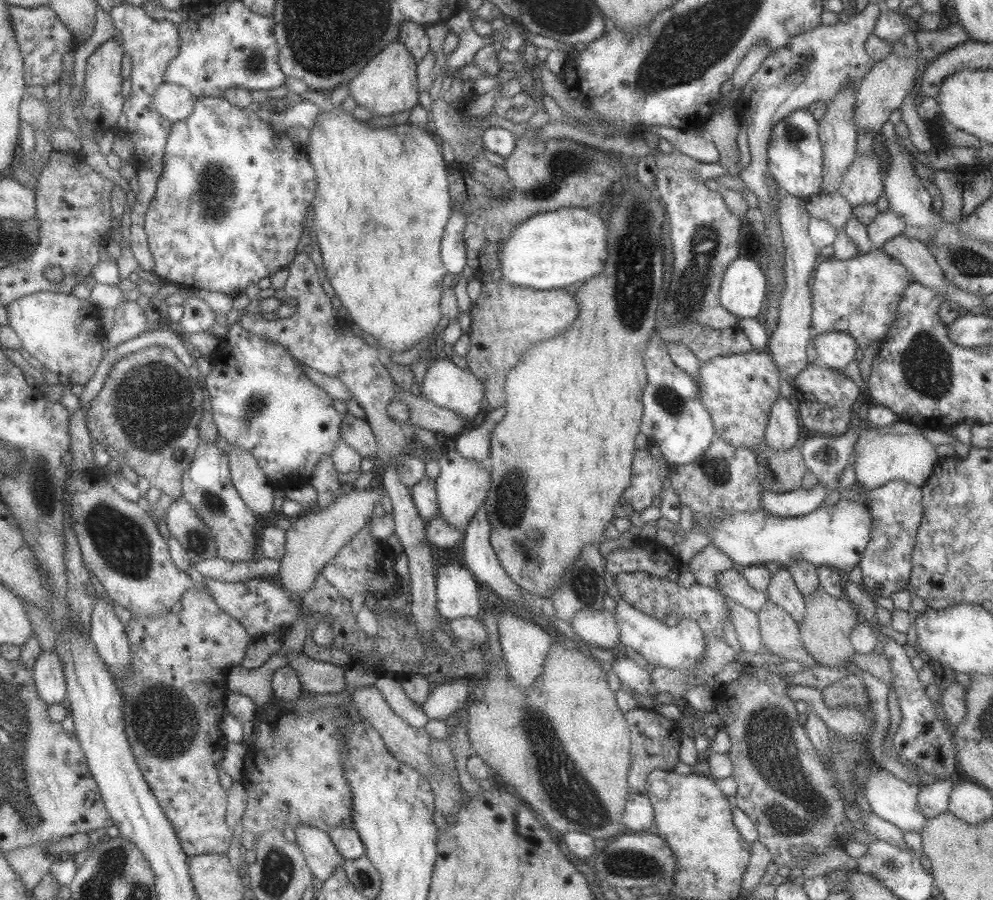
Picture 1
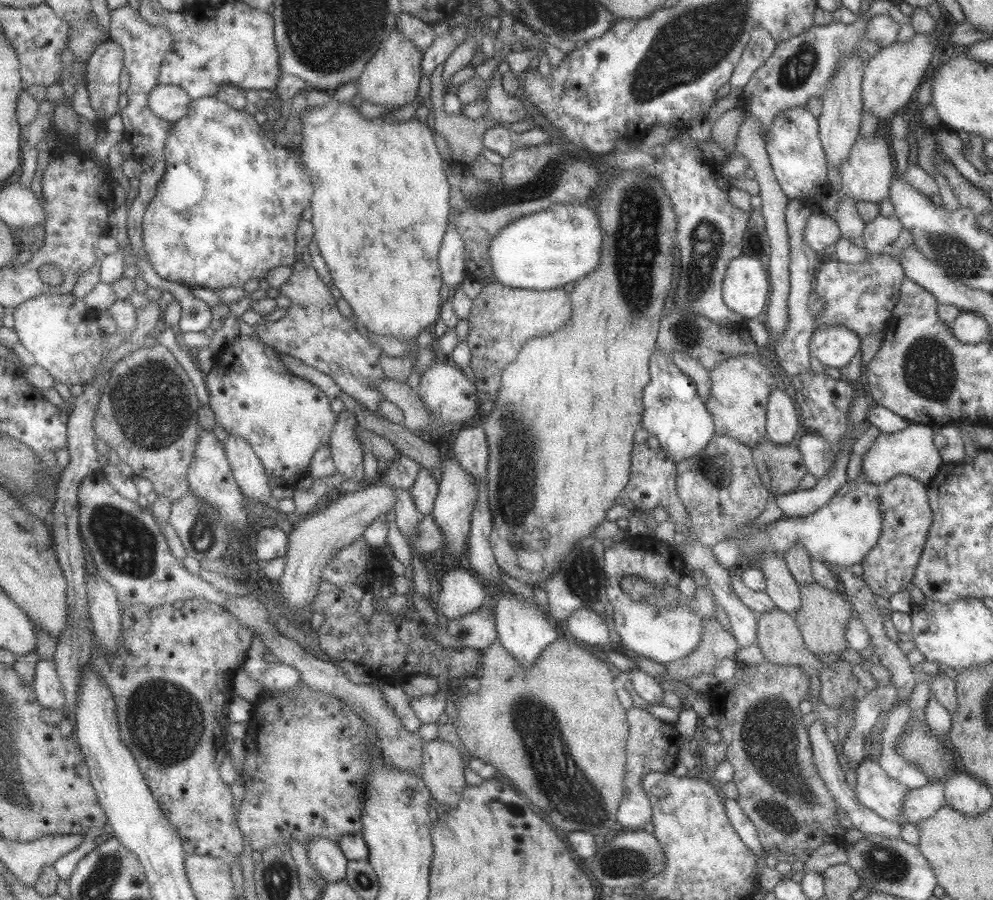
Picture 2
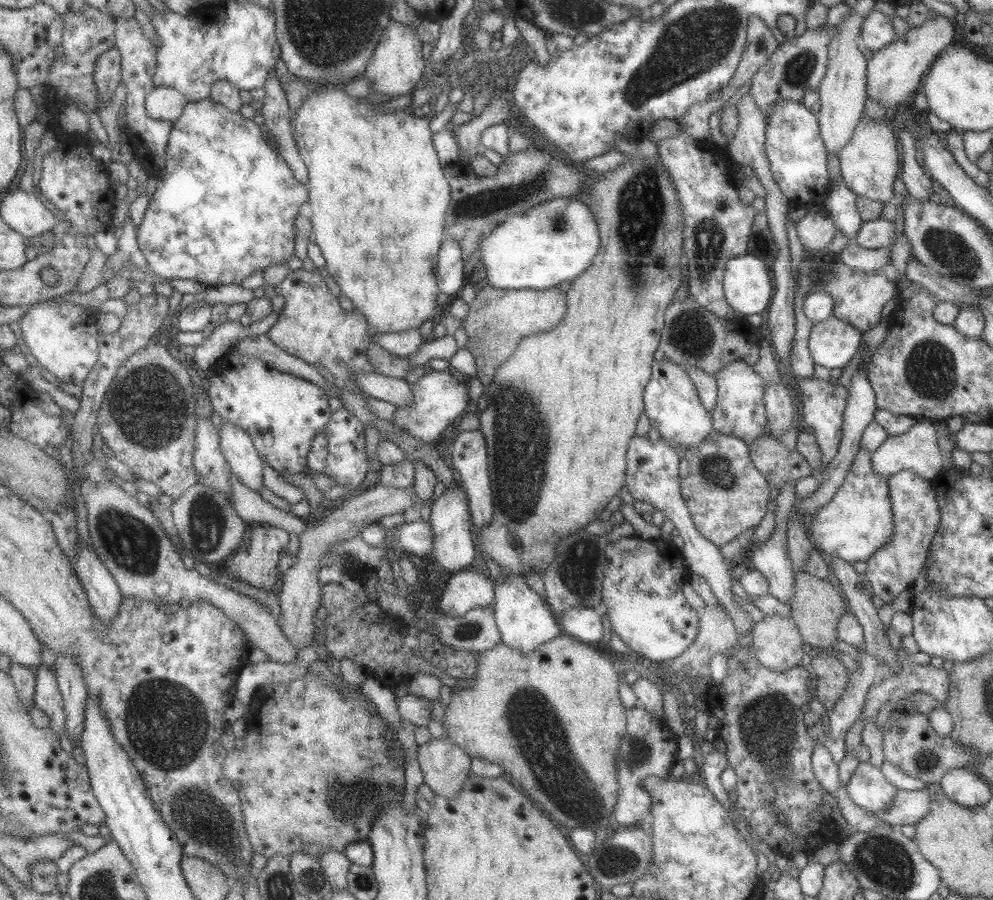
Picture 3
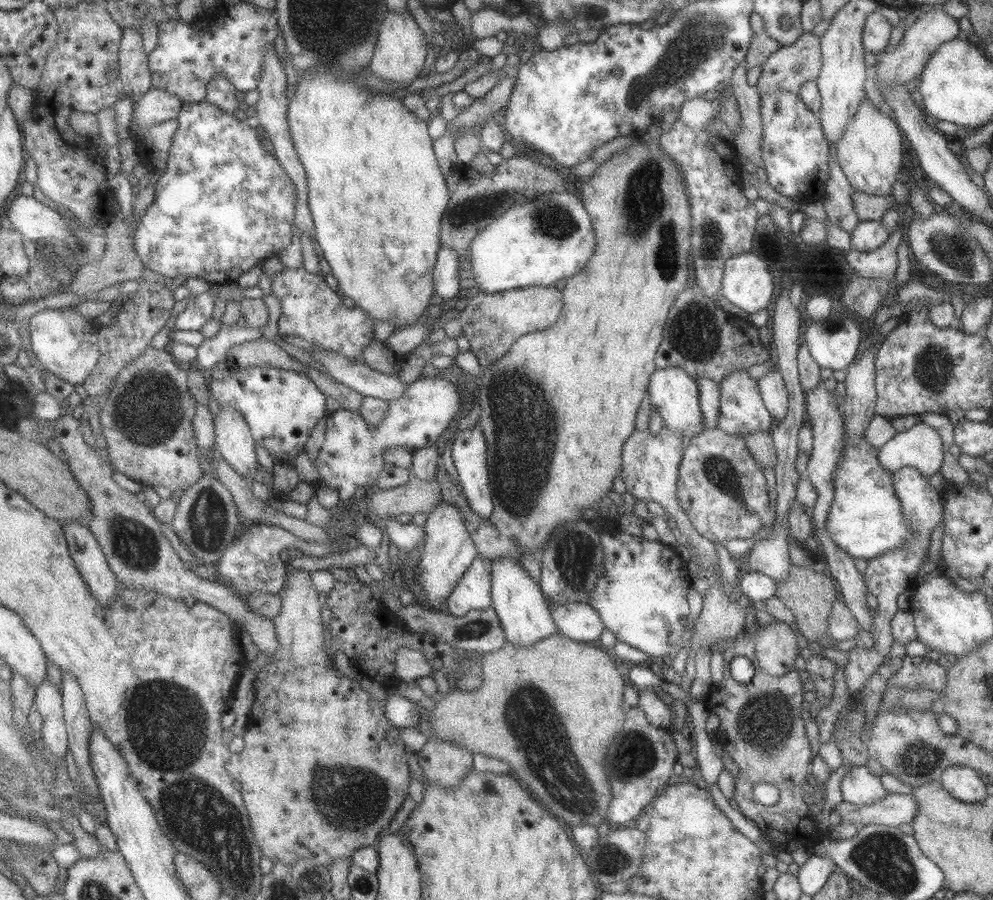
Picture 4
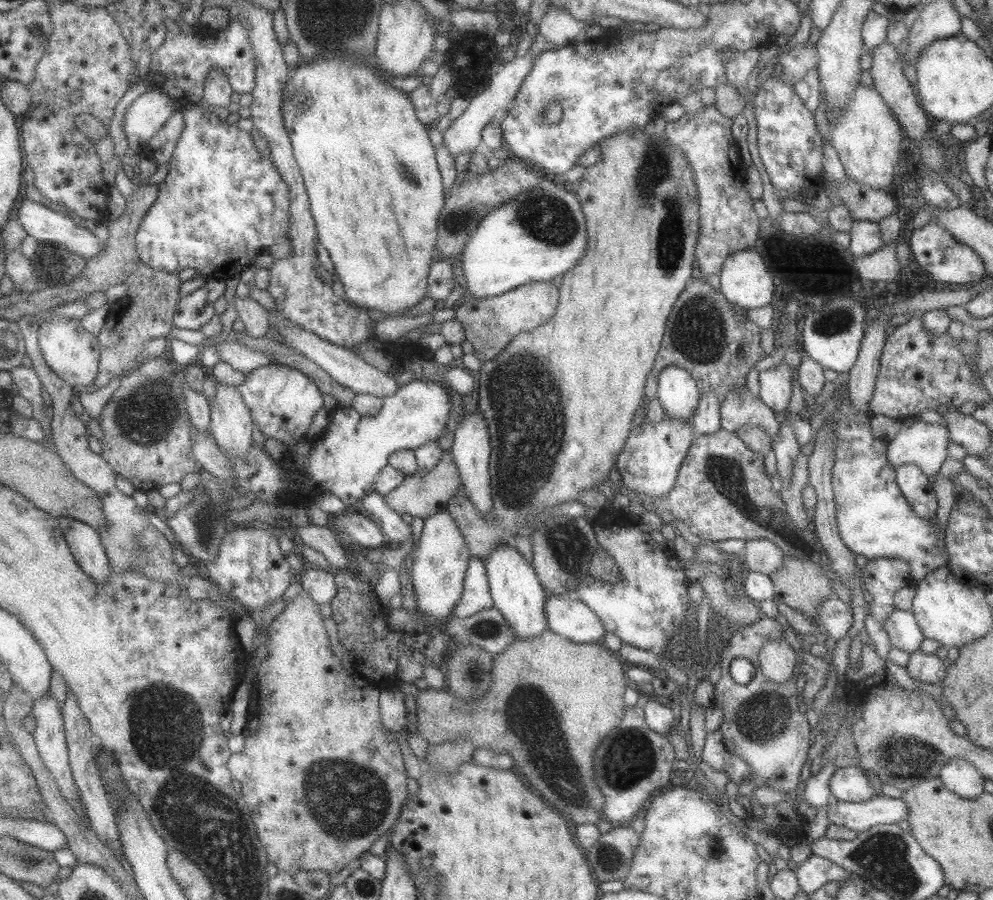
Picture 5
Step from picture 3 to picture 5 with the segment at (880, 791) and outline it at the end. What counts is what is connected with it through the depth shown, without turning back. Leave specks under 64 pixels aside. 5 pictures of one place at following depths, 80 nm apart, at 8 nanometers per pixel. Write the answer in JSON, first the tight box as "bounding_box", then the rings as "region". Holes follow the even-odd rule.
{"bounding_box":[828,765,876,803],"region":[[[855,765],[837,768],[829,779],[828,788],[831,798],[840,802],[861,803],[876,796],[864,770]]]}

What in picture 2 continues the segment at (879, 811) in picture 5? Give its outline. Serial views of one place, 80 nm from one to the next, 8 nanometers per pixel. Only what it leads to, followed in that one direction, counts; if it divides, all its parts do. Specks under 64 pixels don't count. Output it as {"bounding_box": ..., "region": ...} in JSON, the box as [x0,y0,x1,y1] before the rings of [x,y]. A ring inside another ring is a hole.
{"bounding_box":[902,779,943,824],"region":[[[943,779],[929,781],[921,788],[907,791],[907,795],[903,797],[902,815],[906,823],[917,824],[920,820],[929,818],[943,805]]]}

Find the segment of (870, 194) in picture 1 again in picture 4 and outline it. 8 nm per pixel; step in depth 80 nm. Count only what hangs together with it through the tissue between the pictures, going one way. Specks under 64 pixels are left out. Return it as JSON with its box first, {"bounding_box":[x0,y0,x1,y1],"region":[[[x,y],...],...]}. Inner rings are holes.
{"bounding_box":[835,96,903,198],"region":[[[864,96],[842,137],[835,142],[835,148],[838,165],[852,189],[871,196],[890,198],[891,186],[896,182],[895,176],[902,166],[903,150],[901,134],[886,109],[876,110]]]}

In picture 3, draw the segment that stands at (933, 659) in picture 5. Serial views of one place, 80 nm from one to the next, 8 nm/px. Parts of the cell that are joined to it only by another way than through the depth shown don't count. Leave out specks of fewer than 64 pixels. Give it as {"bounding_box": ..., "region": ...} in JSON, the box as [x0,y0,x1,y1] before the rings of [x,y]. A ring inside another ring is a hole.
{"bounding_box":[861,660,949,720],"region":[[[905,660],[899,673],[889,673],[867,690],[861,720],[874,720],[880,706],[887,703],[894,705],[900,697],[911,696],[917,692],[928,694],[943,705],[947,701],[947,691],[949,678],[943,668],[937,670],[929,664],[919,666]]]}

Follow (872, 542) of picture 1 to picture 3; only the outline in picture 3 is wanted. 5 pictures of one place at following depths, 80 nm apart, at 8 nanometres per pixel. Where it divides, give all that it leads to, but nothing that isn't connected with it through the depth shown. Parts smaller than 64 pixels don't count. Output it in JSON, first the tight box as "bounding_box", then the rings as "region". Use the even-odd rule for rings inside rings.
{"bounding_box":[863,470,940,604],"region":[[[900,470],[892,474],[886,481],[892,512],[892,533],[887,542],[883,543],[865,561],[867,566],[863,573],[869,581],[872,594],[878,596],[884,604],[890,604],[899,592],[911,589],[913,580],[917,578],[917,574],[919,574],[920,569],[924,566],[926,556],[928,555],[929,543],[937,530],[940,514],[930,481],[923,480],[912,470]]]}

